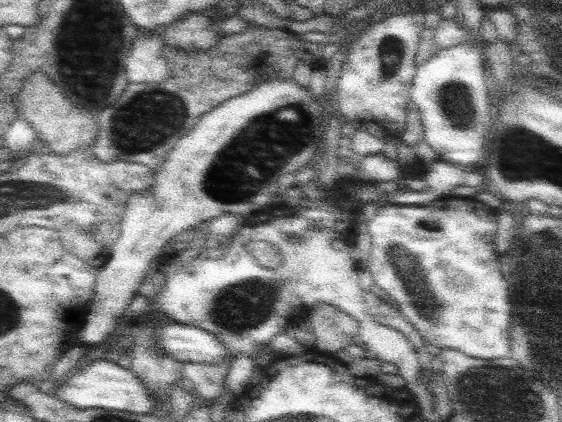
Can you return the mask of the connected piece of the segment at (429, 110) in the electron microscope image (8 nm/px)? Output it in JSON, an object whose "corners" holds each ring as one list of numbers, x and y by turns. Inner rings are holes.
{"corners":[[474,37,462,42,458,46,453,46,447,49,440,49,428,62,417,67,417,71,413,80,412,88,410,88,410,94,412,94,412,102,418,105,421,112,423,127,424,127,424,139,430,144,433,150,438,154,438,158,442,158,445,161,456,162,456,164,476,164,478,160,484,158,484,152,486,152,486,138,488,134,492,134,490,130,490,122,494,122,494,108,493,100,495,95,490,86,487,77,484,75,486,70,486,53,485,46,480,44]]}

